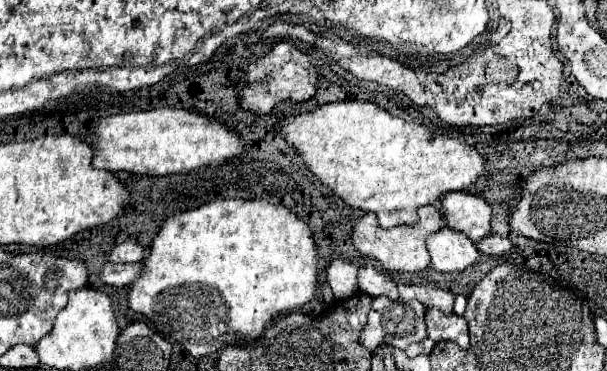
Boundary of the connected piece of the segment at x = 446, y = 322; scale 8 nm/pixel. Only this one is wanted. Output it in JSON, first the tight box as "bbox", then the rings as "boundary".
{"bbox":[426,308,470,350],"boundary":[[[428,308],[426,310],[426,328],[428,328],[428,338],[434,342],[452,340],[460,344],[464,350],[470,346],[468,324],[466,324],[466,318],[462,316],[456,316],[456,314],[446,316],[440,310]]]}

